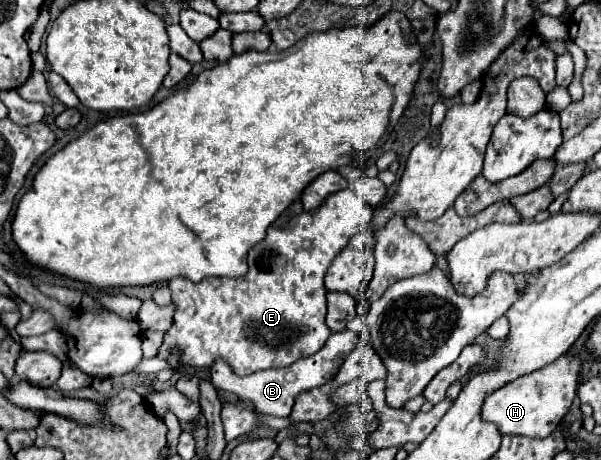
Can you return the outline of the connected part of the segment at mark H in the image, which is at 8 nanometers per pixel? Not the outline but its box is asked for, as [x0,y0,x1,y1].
[482,353,582,437]

